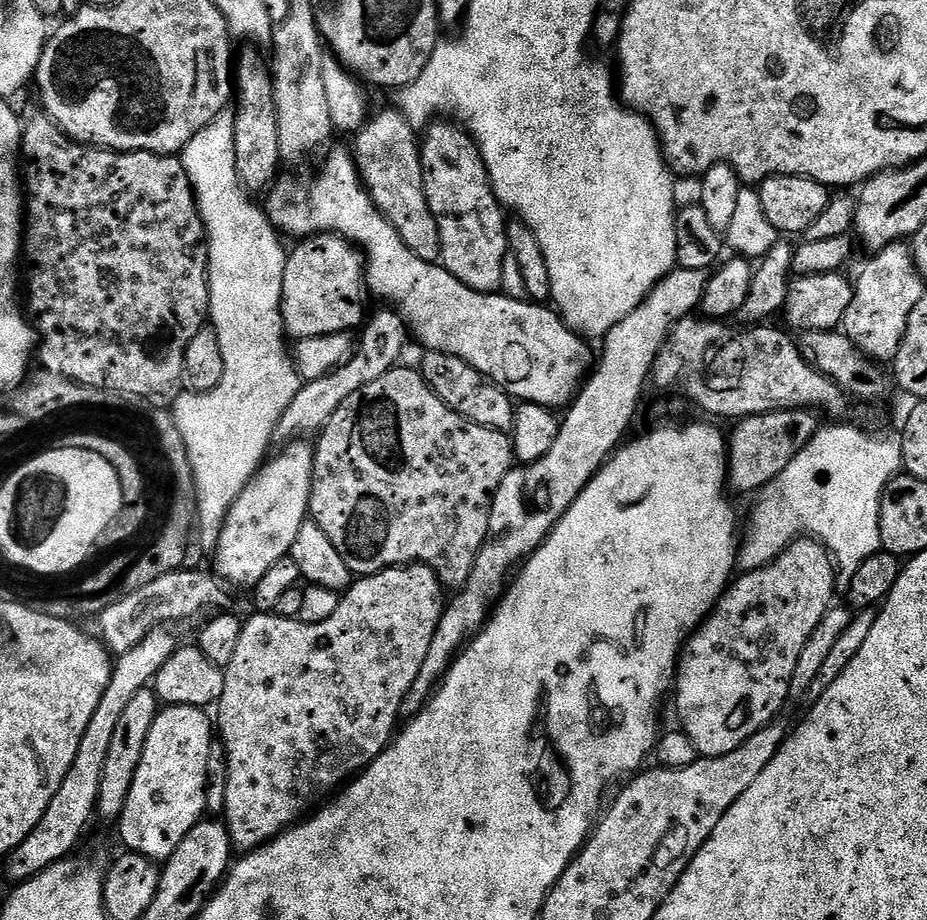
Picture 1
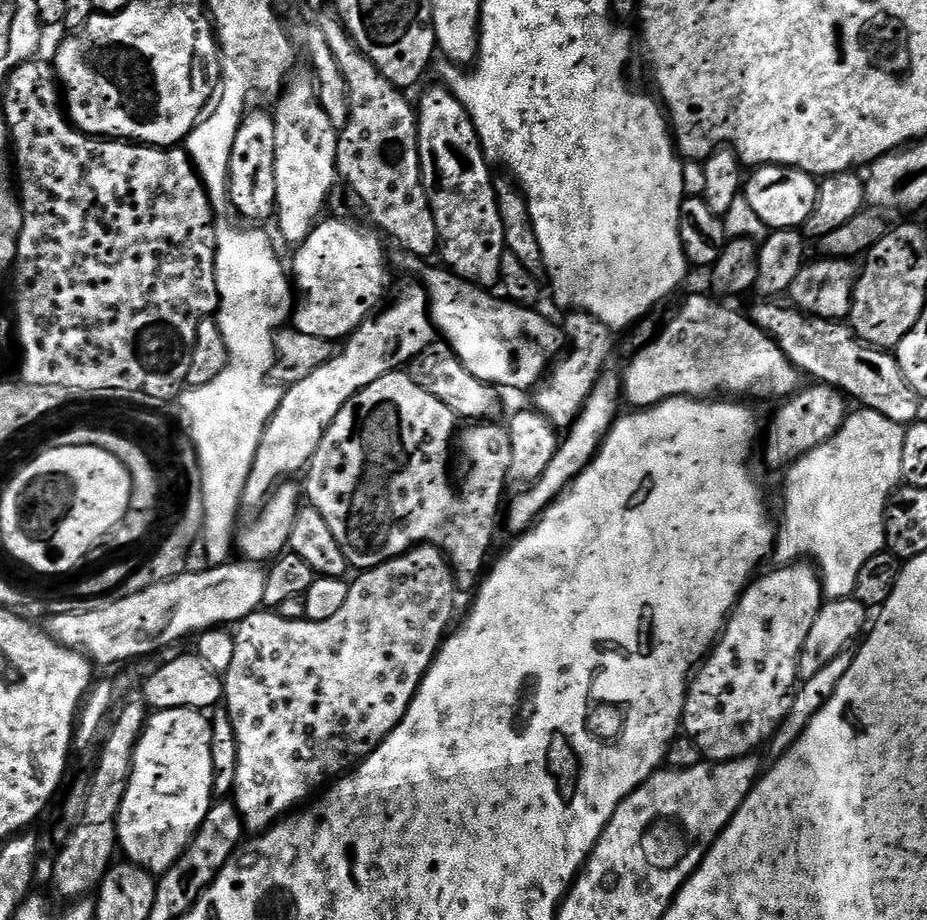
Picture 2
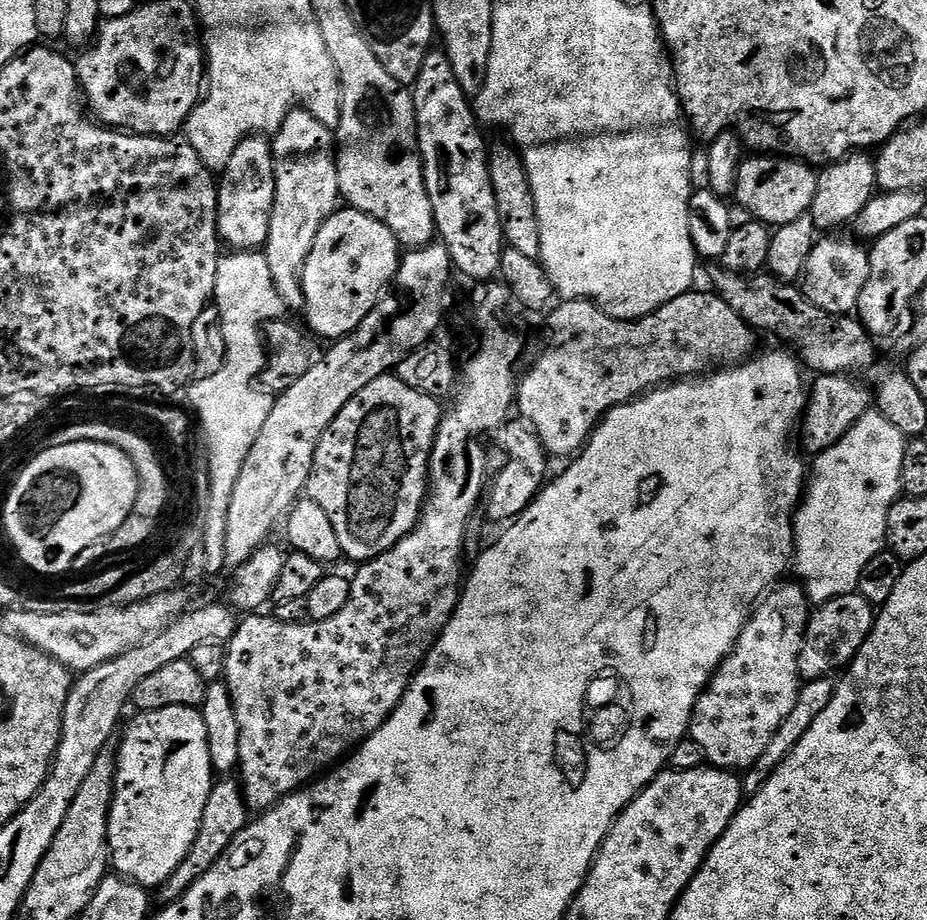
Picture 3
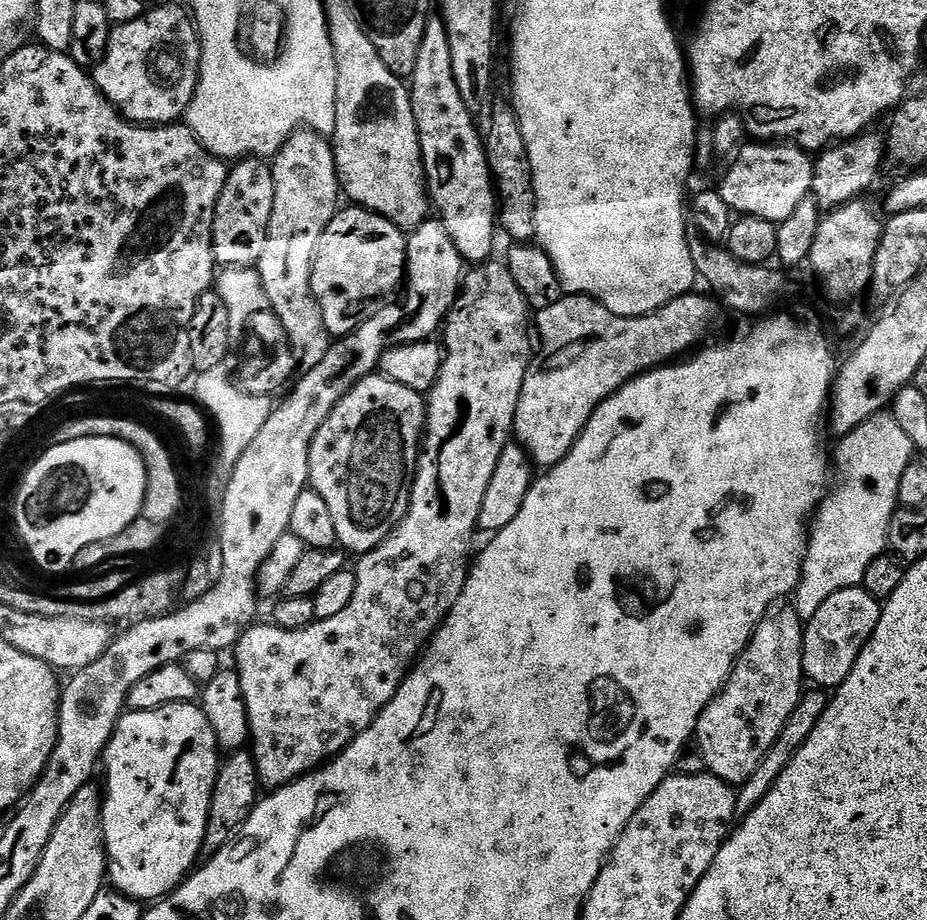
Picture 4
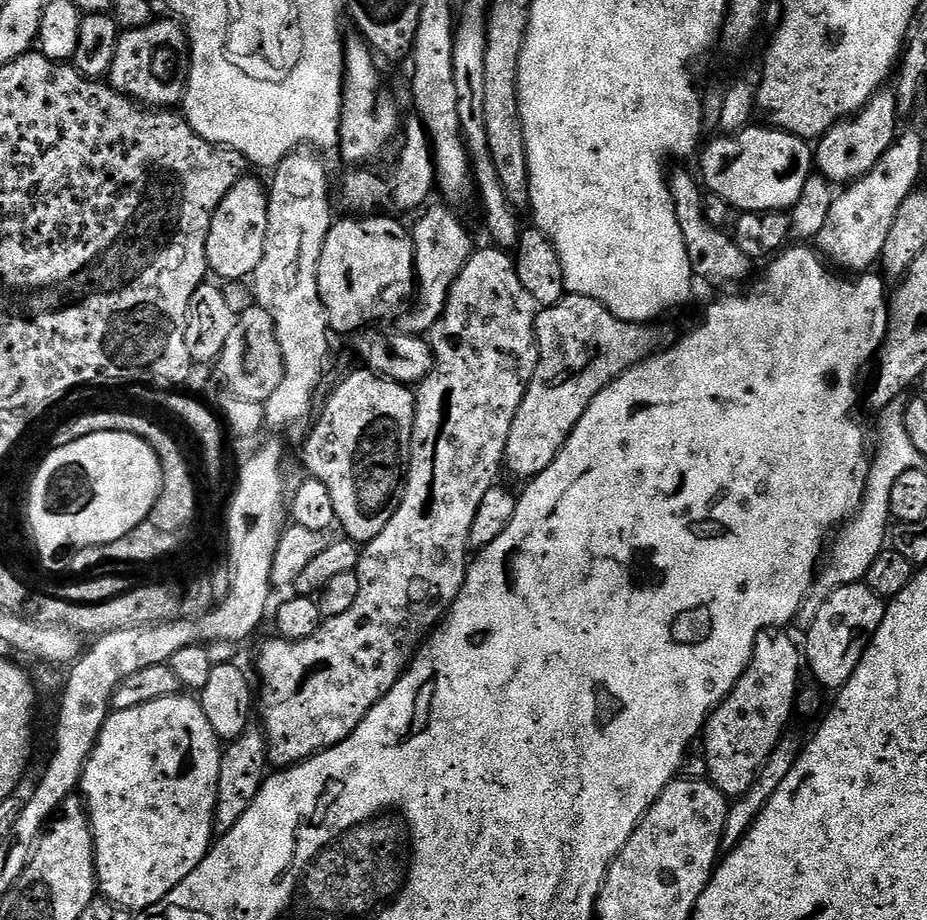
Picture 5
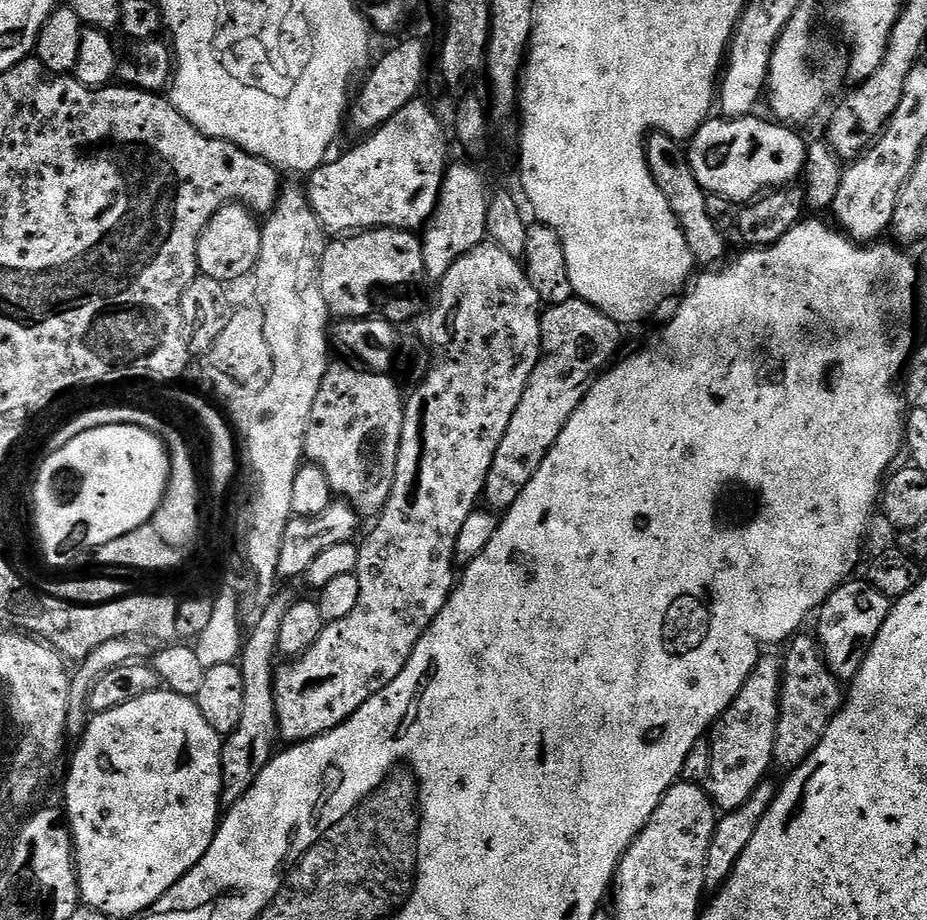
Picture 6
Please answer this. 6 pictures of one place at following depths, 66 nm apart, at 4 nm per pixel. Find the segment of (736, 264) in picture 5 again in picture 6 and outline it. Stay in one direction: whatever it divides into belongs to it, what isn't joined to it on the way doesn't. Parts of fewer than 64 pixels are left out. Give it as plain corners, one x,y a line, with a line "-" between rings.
651,132
648,139
644,141
644,149
646,150
646,162
650,166
650,174
658,190
662,190
666,202
670,202
670,210
674,210
674,218
678,218
680,229
686,238
686,246
690,246
693,261
697,265
704,264
700,266
719,265
729,255
729,237
721,232
717,221
710,218
706,206
709,193
705,192
698,178
694,178
694,170
688,161
685,145
679,140
670,138
668,134

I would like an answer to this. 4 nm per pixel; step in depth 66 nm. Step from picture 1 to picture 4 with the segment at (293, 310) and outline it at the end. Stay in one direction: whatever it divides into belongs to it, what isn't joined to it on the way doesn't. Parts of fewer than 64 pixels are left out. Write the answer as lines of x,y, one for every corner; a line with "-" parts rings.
341,207
330,222
330,226
326,226
322,234
322,242
318,242
318,250
312,267
312,293
322,310
322,318
326,322
329,336
333,338
351,336
357,328
361,328
375,309
372,307
383,296
390,295
399,284
401,287
405,283
407,267
408,236
402,229
394,226
394,222
370,211
369,208

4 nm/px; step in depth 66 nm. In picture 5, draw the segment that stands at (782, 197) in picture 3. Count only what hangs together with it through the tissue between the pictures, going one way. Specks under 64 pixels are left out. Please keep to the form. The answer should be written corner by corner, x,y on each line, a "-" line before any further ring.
749,126
703,145
699,179
708,192
726,198
731,208
746,212
784,212
802,198
802,186
814,174
814,148
807,140
778,128

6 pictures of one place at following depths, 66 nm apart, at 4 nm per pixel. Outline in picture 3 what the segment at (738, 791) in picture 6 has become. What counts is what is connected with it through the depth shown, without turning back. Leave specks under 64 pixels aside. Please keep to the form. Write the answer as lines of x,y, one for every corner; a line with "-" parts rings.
780,582
775,585
761,599
760,603
752,610
751,616
748,617
746,626
742,630
742,634
738,638
736,645
732,648
732,653
720,663
720,668
712,675
712,681
708,683
703,694
696,699
696,708
692,711
692,726
690,729
690,738
694,742
698,742
698,746
702,746
702,754
705,761
713,768
727,768
729,770
747,770
754,766
754,762
758,758
758,754
762,754
762,750
766,750
766,746
770,746
770,738
774,738
774,730
778,730
778,726
782,726
782,722
786,722
786,718
790,715
790,710
794,710
794,702
798,702
798,694
802,687
802,677
798,670
798,658
802,650
802,642
806,634
806,626
810,615
810,605
808,596
805,594
803,587
799,583

